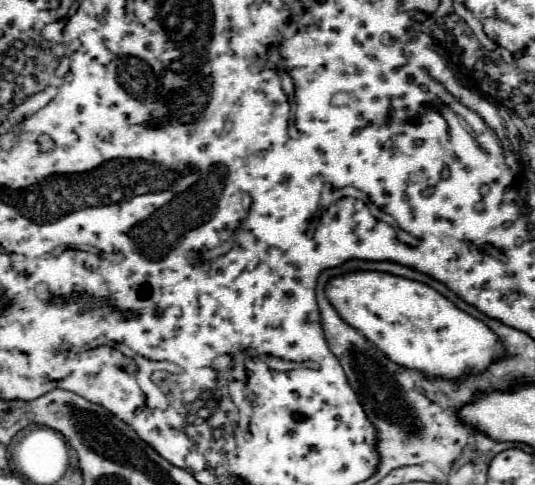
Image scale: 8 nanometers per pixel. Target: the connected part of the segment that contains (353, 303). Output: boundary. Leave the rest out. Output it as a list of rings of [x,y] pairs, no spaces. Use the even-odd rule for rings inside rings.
[[[352,272],[332,278],[326,286],[326,296],[338,314],[356,330],[360,330],[386,358],[398,362],[404,368],[420,370],[426,378],[436,380],[460,380],[466,374],[482,374],[492,362],[504,358],[506,350],[500,338],[478,318],[462,312],[454,302],[444,298],[428,284],[400,278],[384,272]]]

